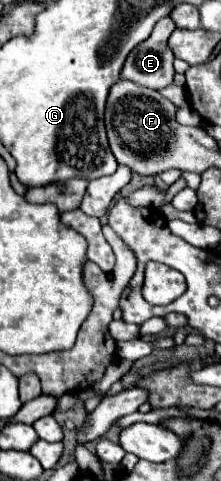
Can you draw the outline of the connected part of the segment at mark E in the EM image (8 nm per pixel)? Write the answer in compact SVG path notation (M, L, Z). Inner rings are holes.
M162 18L148 40L140 42L126 58L120 72L122 78L128 78L140 86L160 90L172 84L174 78L174 54L168 48L168 38L174 32L172 18Z

